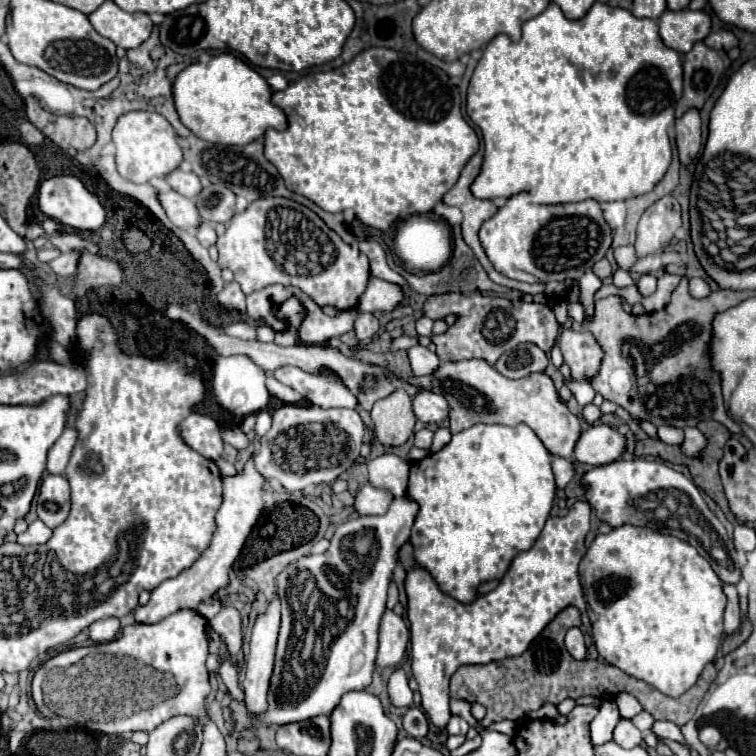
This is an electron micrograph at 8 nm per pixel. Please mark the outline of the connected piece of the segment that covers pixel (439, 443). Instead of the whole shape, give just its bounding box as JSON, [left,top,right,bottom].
[431,427,452,453]

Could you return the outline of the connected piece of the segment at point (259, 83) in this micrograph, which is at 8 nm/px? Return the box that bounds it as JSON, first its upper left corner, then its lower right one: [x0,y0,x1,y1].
[172,53,288,145]

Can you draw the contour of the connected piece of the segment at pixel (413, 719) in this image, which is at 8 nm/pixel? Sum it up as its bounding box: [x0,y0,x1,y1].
[404,707,428,739]

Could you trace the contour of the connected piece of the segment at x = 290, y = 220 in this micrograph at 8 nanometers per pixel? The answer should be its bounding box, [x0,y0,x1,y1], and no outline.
[216,197,370,311]

